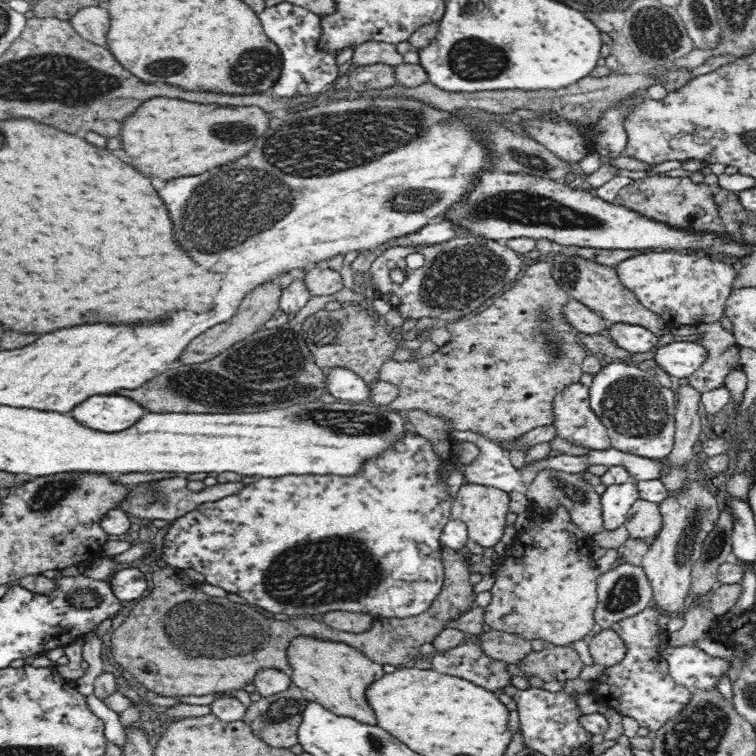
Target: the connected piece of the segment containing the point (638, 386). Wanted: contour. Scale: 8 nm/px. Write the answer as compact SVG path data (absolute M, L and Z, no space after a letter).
M622 360L607 363L593 375L587 391L590 408L605 426L616 450L658 461L671 453L676 394L662 386L652 372Z

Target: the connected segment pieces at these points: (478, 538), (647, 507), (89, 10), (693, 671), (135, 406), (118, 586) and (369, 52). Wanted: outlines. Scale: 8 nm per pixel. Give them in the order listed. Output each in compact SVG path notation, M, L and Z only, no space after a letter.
M464 482L453 495L451 519L464 522L470 541L478 542L486 548L494 546L501 539L506 526L505 516L508 513L509 496L506 492L493 486Z
M639 499L630 508L623 526L631 538L656 538L656 534L662 530L662 517L656 504Z
M105 5L83 6L67 22L76 33L80 34L80 37L94 45L106 47L110 16L106 12Z
M665 646L660 656L668 661L668 674L674 682L692 690L716 688L717 676L730 668L727 661L710 657L698 647Z
M118 394L94 395L70 411L76 422L107 433L130 428L146 410L131 398Z
M118 568L108 578L114 596L119 600L136 600L148 590L146 577L140 569Z
M371 41L353 50L350 64L360 67L382 63L395 67L400 62L403 62L402 55L396 45Z

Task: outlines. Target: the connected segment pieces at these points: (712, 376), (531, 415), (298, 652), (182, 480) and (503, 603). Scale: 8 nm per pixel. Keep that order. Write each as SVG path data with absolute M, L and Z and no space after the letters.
M720 321L671 326L669 332L672 335L696 336L695 342L706 351L701 367L685 380L701 394L722 387L726 376L741 367L738 360L740 346L734 334L722 328Z
M532 261L526 262L520 278L517 279L514 286L500 298L495 298L492 304L484 311L478 313L475 317L468 320L460 320L454 323L448 322L446 329L450 333L450 340L431 356L419 361L403 361L397 362L391 359L386 361L380 369L378 380L394 384L399 388L399 395L387 404L390 410L408 410L410 408L420 408L427 413L437 416L443 415L453 422L456 431L475 432L479 434L484 440L493 442L496 446L502 447L502 444L508 444L513 439L518 438L521 434L528 432L534 428L550 426L552 424L552 401L558 393L562 392L566 386L570 386L578 380L583 373L581 369L584 357L588 355L585 346L577 339L577 334L580 333L574 327L570 326L561 315L561 306L570 299L569 295L558 286L552 274L552 263L548 261Z
M296 636L286 647L286 656L291 668L291 685L301 688L324 708L342 717L374 725L376 719L368 706L365 690L370 682L378 680L384 671L382 665L370 662L362 651L345 642L317 638L316 636Z
M164 475L161 479L154 479L151 481L141 482L138 484L127 485L128 492L124 498L120 500L120 506L116 509L124 511L130 516L137 519L164 520L167 522L174 522L183 514L196 510L196 507L205 500L216 502L220 498L226 498L230 494L236 494L244 487L242 481L217 483L214 486L209 486L208 490L195 494L188 489L188 479L182 475Z
M528 503L525 513L530 520L530 528L518 532L518 540L505 548L496 570L491 573L494 577L494 584L490 588L492 598L484 607L483 622L492 630L514 634L528 641L540 639L564 647L570 642L587 640L592 634L599 568L592 566L590 559L592 536L582 533L566 509L556 508L555 513L546 518L537 512L537 508L536 503Z

